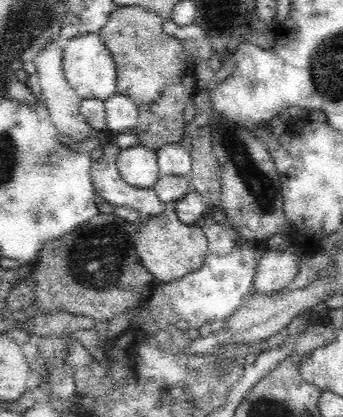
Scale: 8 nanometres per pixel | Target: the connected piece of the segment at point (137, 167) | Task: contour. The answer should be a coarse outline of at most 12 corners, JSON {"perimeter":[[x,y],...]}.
{"perimeter":[[121,149],[116,167],[137,188],[152,188],[160,176],[156,150]]}

